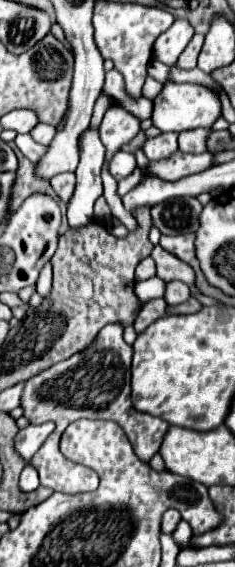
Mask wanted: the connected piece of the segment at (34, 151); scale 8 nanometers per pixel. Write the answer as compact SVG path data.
M17 134L17 148L23 152L25 158L29 158L33 164L39 162L39 158L43 158L43 154L47 152L47 146L39 146L29 134Z

